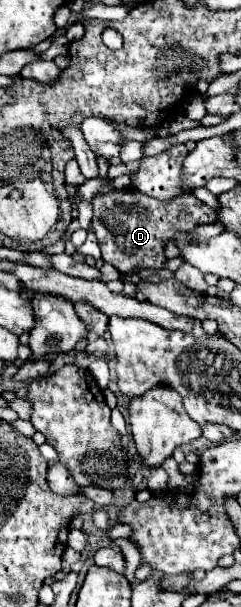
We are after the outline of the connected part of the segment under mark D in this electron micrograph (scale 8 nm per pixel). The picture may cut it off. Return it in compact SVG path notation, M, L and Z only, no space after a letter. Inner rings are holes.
M112 189L108 193L98 193L92 199L92 223L90 229L96 235L96 241L102 249L104 263L110 263L120 273L130 273L132 269L162 269L166 263L164 245L170 241L172 233L184 229L196 229L204 223L216 221L216 211L196 199L192 193L184 193L180 197L180 209L172 209L166 201L152 199L148 195L136 193L132 189ZM166 207L166 209L164 209Z

